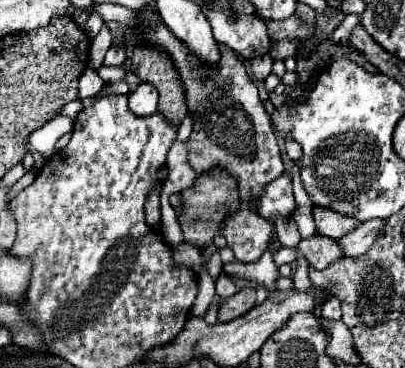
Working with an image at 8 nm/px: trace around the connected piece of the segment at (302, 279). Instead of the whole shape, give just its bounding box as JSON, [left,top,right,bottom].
[293,255,313,291]

